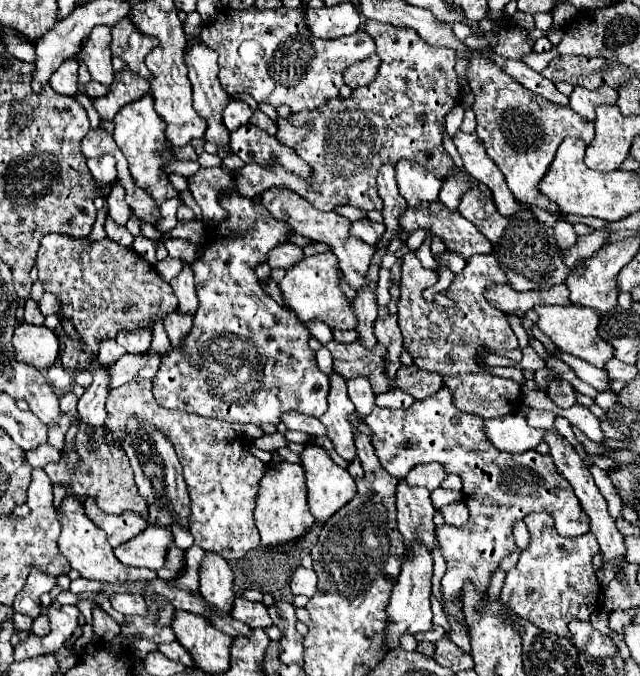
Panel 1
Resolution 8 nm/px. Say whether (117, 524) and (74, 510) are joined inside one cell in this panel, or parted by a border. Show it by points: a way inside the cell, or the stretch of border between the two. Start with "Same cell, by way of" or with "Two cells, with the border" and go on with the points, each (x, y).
Two cells, with the border (84, 501), (86, 516), (91, 521), (94, 521), (94, 524), (97, 524), (98, 528), (102, 529), (102, 532), (106, 533), (111, 547), (114, 548)

